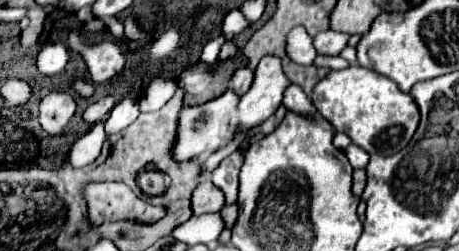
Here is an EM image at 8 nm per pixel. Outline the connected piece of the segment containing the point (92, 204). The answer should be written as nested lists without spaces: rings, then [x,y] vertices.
[[[99,182],[85,188],[85,198],[89,204],[91,224],[101,224],[107,220],[127,220],[137,218],[141,222],[155,222],[165,214],[165,208],[151,206],[137,198],[129,186],[119,182]]]

